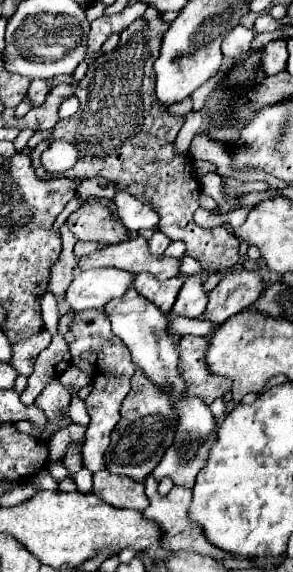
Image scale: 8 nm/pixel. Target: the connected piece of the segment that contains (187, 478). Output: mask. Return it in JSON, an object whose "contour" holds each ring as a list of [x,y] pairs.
{"contour":[[[178,398],[176,400],[176,414],[178,414],[178,428],[176,428],[176,438],[174,444],[166,450],[162,462],[154,468],[152,476],[160,482],[164,476],[172,478],[174,484],[192,488],[196,474],[200,472],[200,468],[204,466],[206,458],[208,458],[208,450],[216,440],[216,434],[212,434],[212,428],[216,424],[210,408],[200,400],[200,398]]]}

